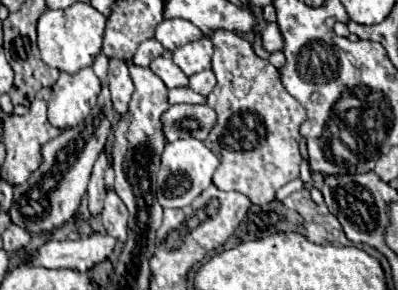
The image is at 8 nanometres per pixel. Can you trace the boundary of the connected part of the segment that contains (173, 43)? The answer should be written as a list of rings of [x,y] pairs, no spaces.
[[[166,19],[156,27],[154,37],[164,45],[164,49],[174,51],[188,41],[198,41],[202,37],[202,31],[186,19]]]

